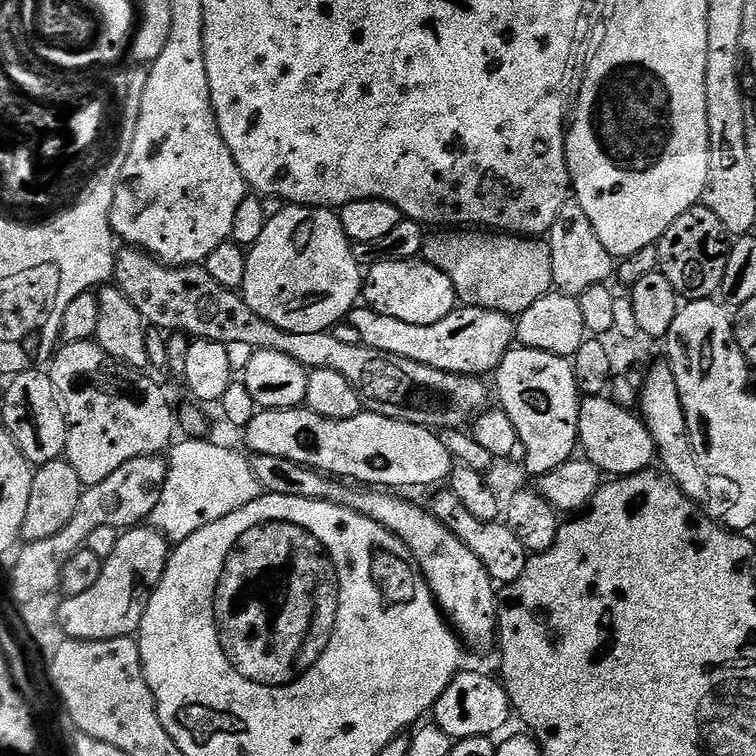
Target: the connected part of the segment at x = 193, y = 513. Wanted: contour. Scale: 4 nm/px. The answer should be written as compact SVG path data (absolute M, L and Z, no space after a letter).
M184 438L178 444L171 449L172 457L167 457L165 485L150 517L151 527L169 542L190 538L190 534L202 530L202 526L250 506L250 502L262 494L258 478L252 473L252 461L243 451L235 452L232 448L211 444L208 438Z

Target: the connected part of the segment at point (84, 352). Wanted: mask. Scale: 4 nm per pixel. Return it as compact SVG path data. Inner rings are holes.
M92 340L64 344L51 357L51 364L50 375L56 387L56 395L60 398L64 415L68 417L68 437L64 456L68 464L74 466L74 471L78 473L78 478L84 485L103 482L126 462L163 453L163 448L167 449L173 443L172 431L175 433L178 428L174 408L172 412L163 390L150 377L144 376L148 374L141 369L130 368L118 362Z

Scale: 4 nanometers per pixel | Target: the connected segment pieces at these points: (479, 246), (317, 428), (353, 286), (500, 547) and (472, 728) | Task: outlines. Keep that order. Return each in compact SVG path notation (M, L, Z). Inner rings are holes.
M436 230L424 241L423 259L442 270L454 282L457 301L470 308L485 308L491 312L504 312L516 318L530 310L538 298L553 291L552 255L547 239L529 238L499 230Z
M306 406L260 410L243 429L242 436L248 443L249 453L286 458L304 468L315 468L329 477L345 476L348 480L357 480L360 483L357 485L375 486L380 490L428 488L443 480L445 483L454 467L450 450L442 446L433 429L367 410L345 420L322 418Z
M294 204L285 206L282 214L270 218L266 222L266 230L262 230L262 238L254 242L247 249L248 261L246 262L246 278L242 295L245 302L254 310L254 314L262 314L266 322L274 322L282 330L290 330L294 334L314 334L315 332L327 332L336 327L347 317L353 308L357 307L362 296L362 265L354 251L354 245L347 234L342 230L342 222L339 215L331 208L310 208L307 204Z
M450 490L440 491L444 492L438 493L430 505L430 511L436 520L442 522L442 526L446 526L446 530L450 530L450 534L454 534L454 538L458 538L458 542L462 542L462 546L470 550L470 554L480 559L482 566L486 566L486 574L490 574L493 582L500 586L518 582L518 578L522 578L522 570L526 570L530 553L526 550L526 546L522 546L522 542L518 542L518 538L514 538L507 523L487 524L482 522L474 518L474 514L469 514L462 507L462 502L458 502L458 498L454 498Z
M462 670L453 678L450 686L438 698L434 709L434 723L455 742L466 738L479 736L495 737L508 724L508 719L513 719L512 704L503 683L499 679L491 680L480 672L467 672Z

